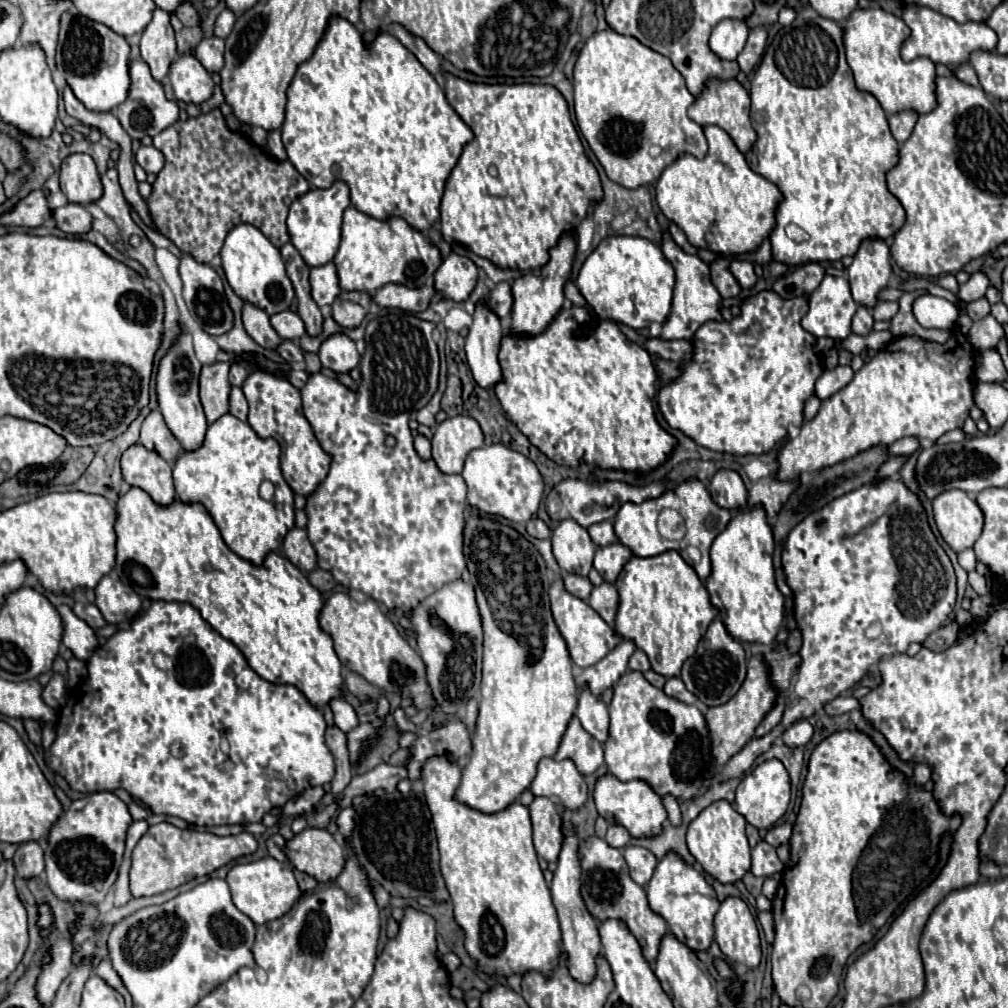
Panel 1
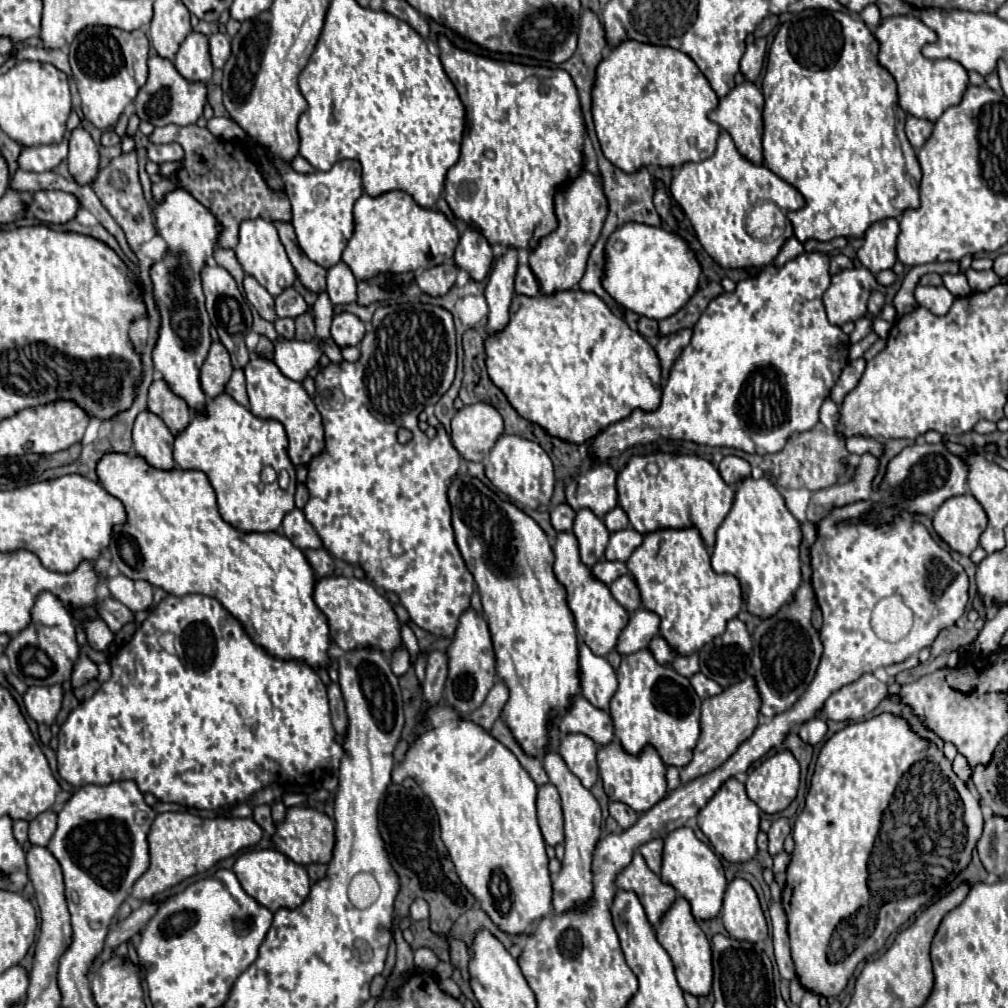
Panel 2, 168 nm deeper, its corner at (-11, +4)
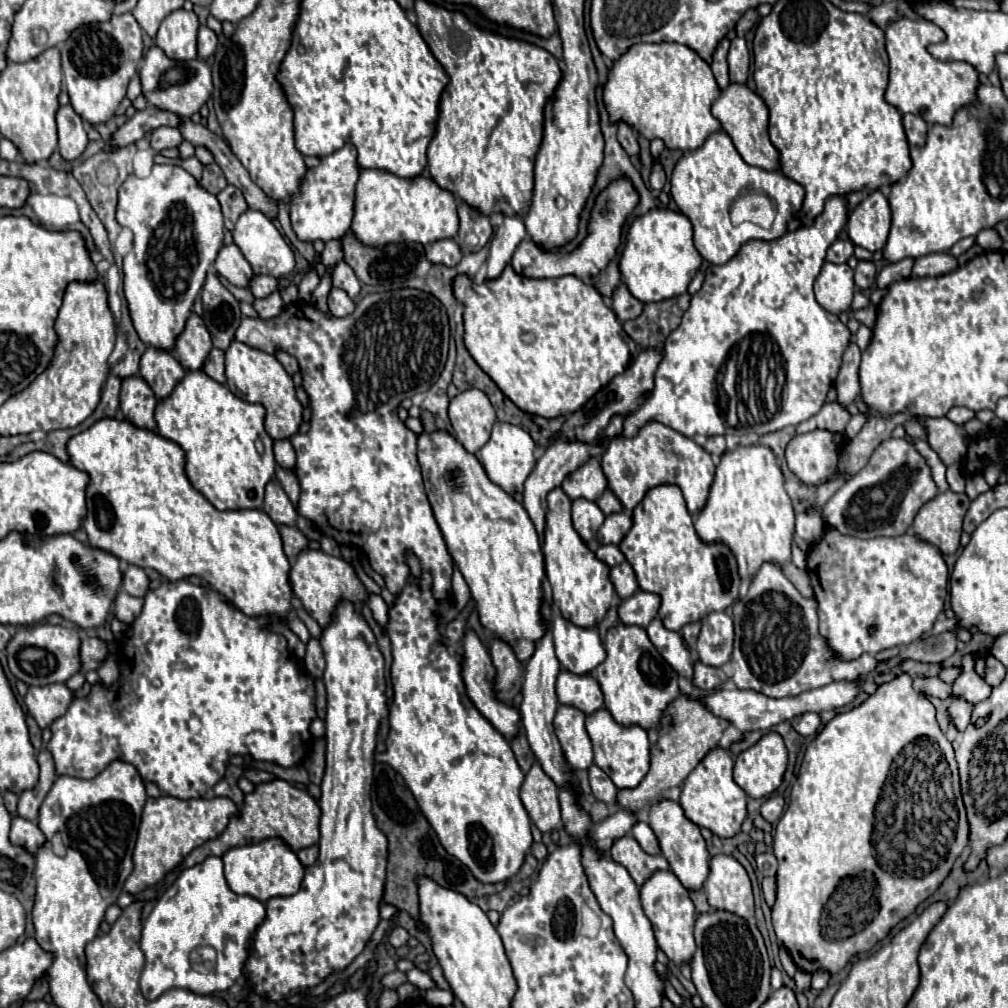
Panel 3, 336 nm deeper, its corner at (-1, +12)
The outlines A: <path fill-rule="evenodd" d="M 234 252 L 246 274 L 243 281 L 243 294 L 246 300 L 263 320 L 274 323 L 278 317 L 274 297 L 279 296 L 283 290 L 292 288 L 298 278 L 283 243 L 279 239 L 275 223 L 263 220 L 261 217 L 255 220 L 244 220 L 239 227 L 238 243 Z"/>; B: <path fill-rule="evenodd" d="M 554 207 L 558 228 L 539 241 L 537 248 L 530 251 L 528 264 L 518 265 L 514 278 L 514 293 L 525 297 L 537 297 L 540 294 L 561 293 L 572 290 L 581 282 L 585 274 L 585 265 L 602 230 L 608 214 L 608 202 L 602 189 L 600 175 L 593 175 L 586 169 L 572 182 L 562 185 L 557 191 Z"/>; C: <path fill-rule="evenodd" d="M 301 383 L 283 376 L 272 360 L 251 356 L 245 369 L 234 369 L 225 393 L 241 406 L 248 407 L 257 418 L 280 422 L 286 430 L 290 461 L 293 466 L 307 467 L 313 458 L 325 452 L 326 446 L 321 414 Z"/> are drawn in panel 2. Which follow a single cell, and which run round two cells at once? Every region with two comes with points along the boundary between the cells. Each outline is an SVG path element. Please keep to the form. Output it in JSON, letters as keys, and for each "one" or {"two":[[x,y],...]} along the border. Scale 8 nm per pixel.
{"A":{"two":[[246,275],[252,276],[273,297]]},"B":{"two":[[528,264],[535,279],[540,293]]},"C":{"two":[[244,369],[245,388],[249,407]]}}

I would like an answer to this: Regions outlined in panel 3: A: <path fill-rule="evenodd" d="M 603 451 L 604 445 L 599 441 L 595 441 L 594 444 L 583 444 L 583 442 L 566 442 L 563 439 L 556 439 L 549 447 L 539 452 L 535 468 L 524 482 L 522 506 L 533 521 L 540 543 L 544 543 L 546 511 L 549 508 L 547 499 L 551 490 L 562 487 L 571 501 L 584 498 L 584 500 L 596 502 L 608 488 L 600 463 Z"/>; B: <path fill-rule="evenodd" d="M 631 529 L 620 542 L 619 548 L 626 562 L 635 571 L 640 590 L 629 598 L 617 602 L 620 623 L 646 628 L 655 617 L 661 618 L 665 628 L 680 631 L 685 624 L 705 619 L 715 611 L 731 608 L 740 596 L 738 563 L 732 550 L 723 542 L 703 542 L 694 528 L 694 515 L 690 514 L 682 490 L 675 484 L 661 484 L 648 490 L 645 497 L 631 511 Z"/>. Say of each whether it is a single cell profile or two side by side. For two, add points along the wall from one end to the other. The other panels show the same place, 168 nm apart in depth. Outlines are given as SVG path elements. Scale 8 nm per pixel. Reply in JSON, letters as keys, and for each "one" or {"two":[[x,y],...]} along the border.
{"A":{"two":[[599,457],[591,455],[562,480],[562,486]]},"B":{"two":[[640,589],[653,591],[660,598],[660,605],[657,611],[658,616]]}}

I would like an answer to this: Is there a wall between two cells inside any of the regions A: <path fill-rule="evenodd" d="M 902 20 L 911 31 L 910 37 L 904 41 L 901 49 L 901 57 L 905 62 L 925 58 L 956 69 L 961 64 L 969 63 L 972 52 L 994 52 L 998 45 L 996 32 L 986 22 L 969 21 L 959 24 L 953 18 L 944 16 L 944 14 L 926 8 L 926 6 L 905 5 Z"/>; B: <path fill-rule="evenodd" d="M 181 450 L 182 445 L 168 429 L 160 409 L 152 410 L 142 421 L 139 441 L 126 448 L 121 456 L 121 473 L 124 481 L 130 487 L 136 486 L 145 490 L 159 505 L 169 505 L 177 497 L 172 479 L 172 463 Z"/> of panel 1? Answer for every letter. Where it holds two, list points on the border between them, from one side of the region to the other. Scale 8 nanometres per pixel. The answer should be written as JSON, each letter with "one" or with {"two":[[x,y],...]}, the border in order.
{"A":"one","B":{"two":[[138,442],[158,452],[171,464]]}}

